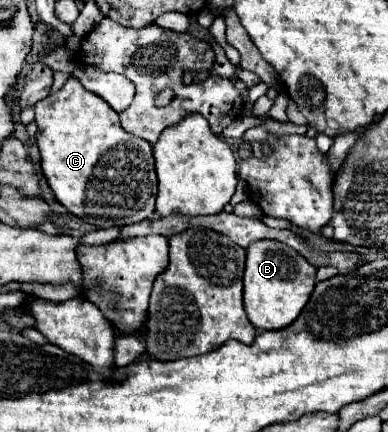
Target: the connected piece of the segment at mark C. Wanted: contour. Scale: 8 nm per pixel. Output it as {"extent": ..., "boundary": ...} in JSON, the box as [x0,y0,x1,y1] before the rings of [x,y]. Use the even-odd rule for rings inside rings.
{"extent":[34,78,158,228],"boundary":[[[70,78],[58,92],[52,92],[44,100],[36,102],[34,108],[38,124],[36,142],[42,156],[42,172],[50,188],[54,190],[58,202],[66,206],[68,212],[96,228],[128,226],[134,222],[148,220],[154,214],[158,182],[152,146],[146,140],[128,134],[120,126],[118,114],[110,106],[106,106],[102,98],[84,90],[76,78]]]}

